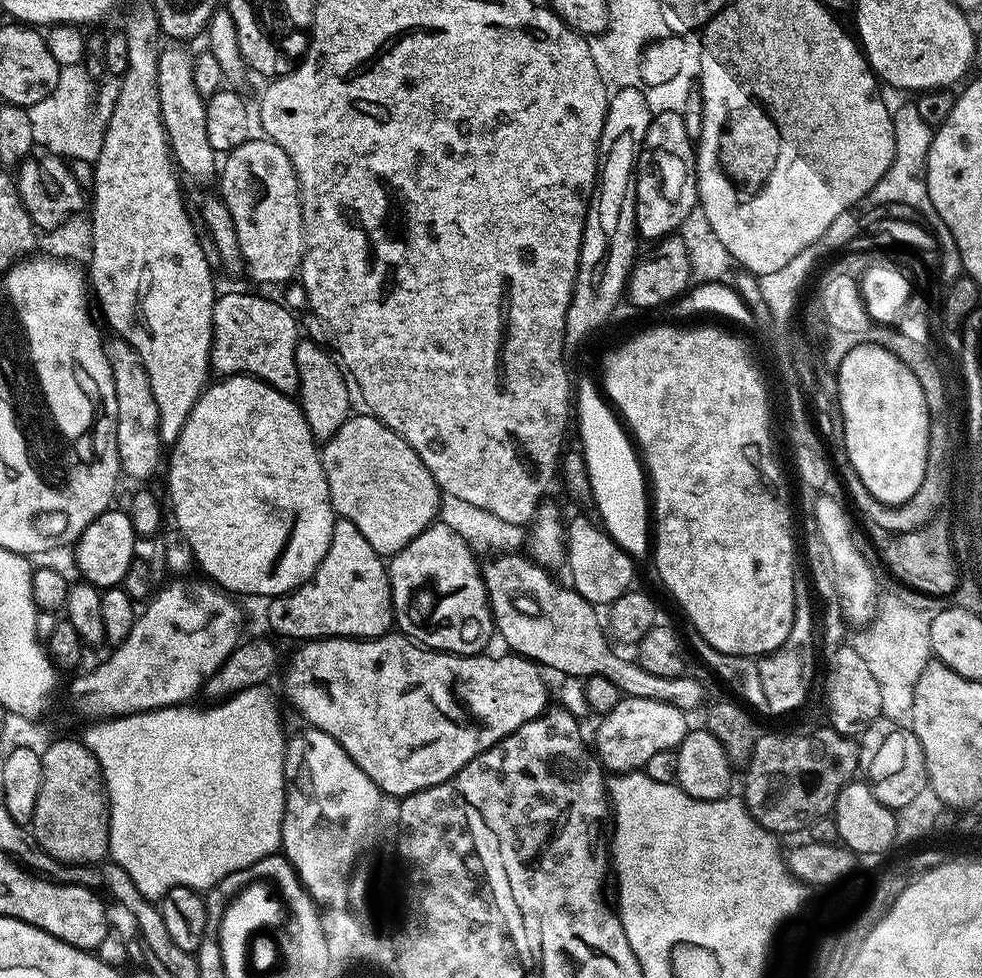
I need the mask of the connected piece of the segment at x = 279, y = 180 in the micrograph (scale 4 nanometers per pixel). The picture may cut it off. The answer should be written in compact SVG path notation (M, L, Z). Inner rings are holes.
M250 138L242 142L242 146L223 157L222 167L218 172L218 195L224 200L234 220L238 246L242 250L247 275L252 275L260 284L284 284L291 276L293 279L299 273L300 260L304 257L304 219L300 183L286 150L282 150L282 146L278 146L273 140L256 139Z

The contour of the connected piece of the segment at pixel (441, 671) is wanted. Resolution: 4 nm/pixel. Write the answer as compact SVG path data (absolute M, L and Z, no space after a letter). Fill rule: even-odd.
M385 634L376 636L373 640L358 640L351 636L329 636L323 640L306 640L299 645L300 648L283 665L284 668L284 696L292 703L292 708L304 719L305 725L322 730L350 754L350 758L360 767L362 774L378 786L385 797L396 796L403 798L414 794L418 790L426 790L454 778L462 766L466 766L478 754L492 748L502 738L506 738L518 726L538 718L549 707L548 684L544 681L545 673L541 665L534 660L527 660L525 656L507 654L508 656L488 656L477 654L474 656L459 656L453 652L435 652L433 648L426 648L416 643L409 636L403 634Z

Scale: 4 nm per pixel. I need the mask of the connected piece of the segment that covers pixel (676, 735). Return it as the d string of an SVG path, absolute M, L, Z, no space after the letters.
M624 696L612 710L603 713L601 720L604 721L596 728L594 752L601 765L612 774L643 769L652 755L679 748L690 731L689 717L682 710L650 698Z

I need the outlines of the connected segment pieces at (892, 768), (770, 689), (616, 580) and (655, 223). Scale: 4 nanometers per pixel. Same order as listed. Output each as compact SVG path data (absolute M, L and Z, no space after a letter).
M883 718L875 720L858 738L860 754L859 775L864 783L874 790L874 798L882 806L897 810L917 803L920 795L928 788L926 762L922 746L911 728L903 728L897 723Z
M803 571L794 574L794 623L790 625L790 634L778 650L767 652L756 660L758 679L762 682L762 691L766 694L766 706L769 713L784 716L787 712L796 712L808 700L812 692L812 679L817 679L816 652L818 653L818 620L812 617L812 596L808 593L808 580Z
M576 514L572 521L566 524L566 569L567 579L573 588L586 602L593 606L610 606L624 592L633 587L632 565L634 560L627 552L616 544L614 538L595 519L584 514Z
M666 112L653 115L640 144L634 173L636 185L636 231L639 239L659 242L673 235L683 220L698 206L696 194L696 150L686 132L681 113Z

